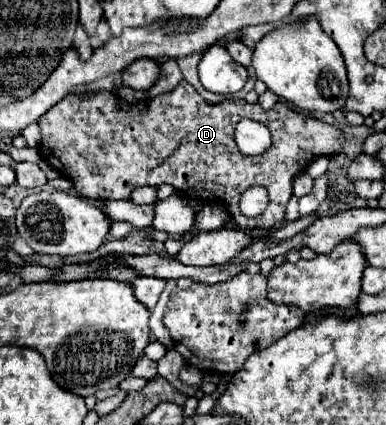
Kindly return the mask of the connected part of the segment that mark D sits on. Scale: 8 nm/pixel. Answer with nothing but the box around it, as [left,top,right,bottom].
[39,80,345,228]

